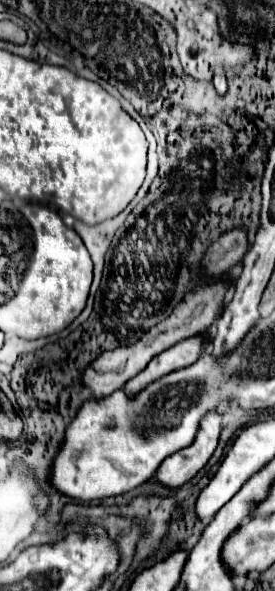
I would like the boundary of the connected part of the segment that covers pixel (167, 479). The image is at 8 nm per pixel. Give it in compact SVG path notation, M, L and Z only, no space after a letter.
M208 413L200 425L200 431L198 431L194 443L186 449L176 451L174 455L170 455L162 461L162 465L158 467L158 473L156 473L156 481L162 487L180 489L208 463L208 459L212 457L212 453L218 445L220 421L222 421L220 415Z

